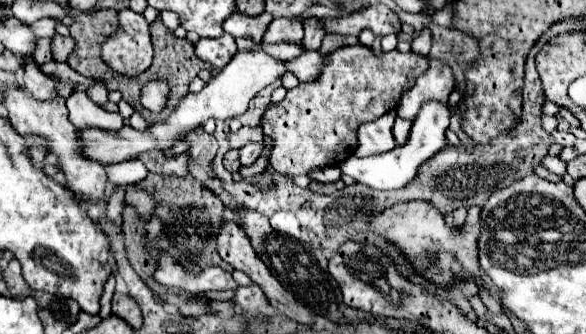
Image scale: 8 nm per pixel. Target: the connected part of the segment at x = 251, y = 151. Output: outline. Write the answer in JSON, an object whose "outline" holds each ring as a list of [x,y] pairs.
{"outline":[[[245,145],[245,147],[241,147],[241,149],[239,149],[241,165],[243,165],[243,167],[251,167],[251,165],[257,161],[259,153],[261,153],[261,147],[259,147],[259,145]]]}

